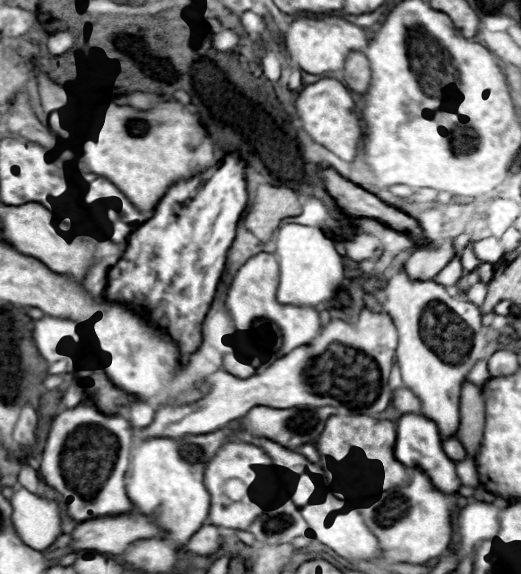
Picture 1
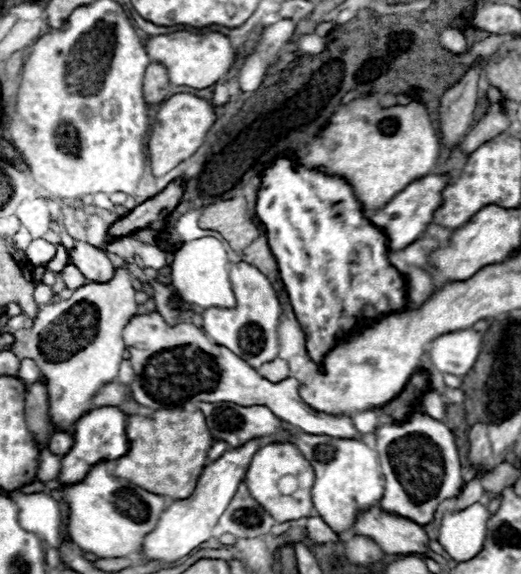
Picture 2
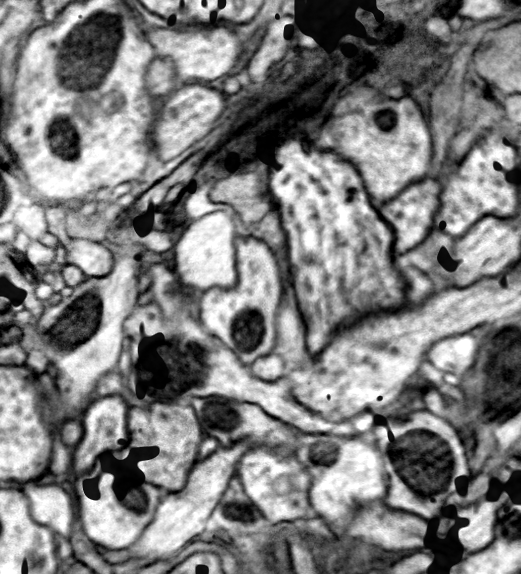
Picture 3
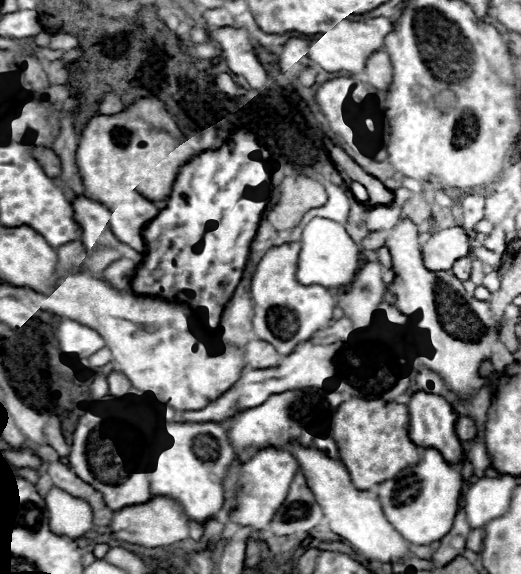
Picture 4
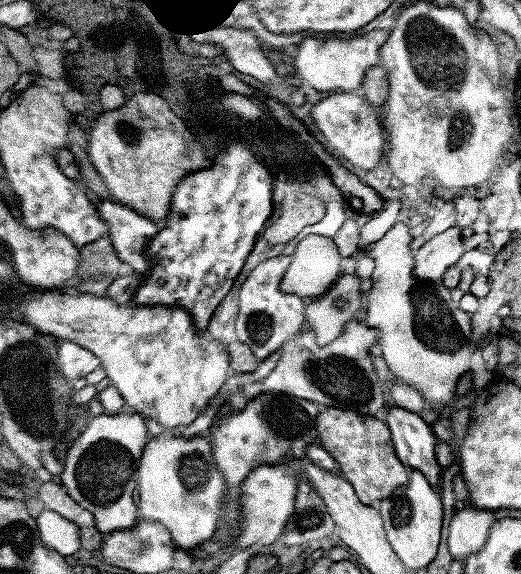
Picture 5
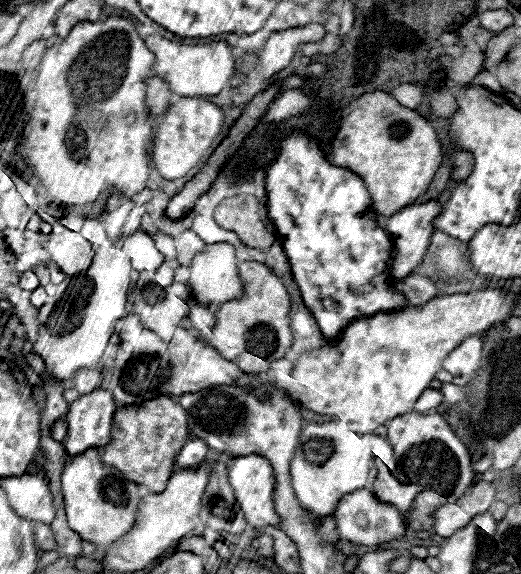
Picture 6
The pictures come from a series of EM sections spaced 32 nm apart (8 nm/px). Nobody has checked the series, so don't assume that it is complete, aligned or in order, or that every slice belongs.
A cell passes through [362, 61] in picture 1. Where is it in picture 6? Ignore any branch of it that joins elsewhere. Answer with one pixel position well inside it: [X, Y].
[158, 96]

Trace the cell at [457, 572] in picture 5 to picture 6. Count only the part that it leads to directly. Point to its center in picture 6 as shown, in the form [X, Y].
[43, 535]

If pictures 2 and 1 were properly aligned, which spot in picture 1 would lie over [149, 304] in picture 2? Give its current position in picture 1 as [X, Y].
[371, 302]

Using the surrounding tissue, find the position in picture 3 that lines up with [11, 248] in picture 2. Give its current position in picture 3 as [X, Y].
[11, 252]

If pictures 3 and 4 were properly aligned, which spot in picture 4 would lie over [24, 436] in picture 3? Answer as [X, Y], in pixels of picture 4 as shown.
[515, 433]

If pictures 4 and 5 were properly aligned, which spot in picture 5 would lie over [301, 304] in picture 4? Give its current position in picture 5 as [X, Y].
[277, 312]

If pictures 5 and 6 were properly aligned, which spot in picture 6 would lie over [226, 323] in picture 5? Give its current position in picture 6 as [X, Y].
[302, 339]

